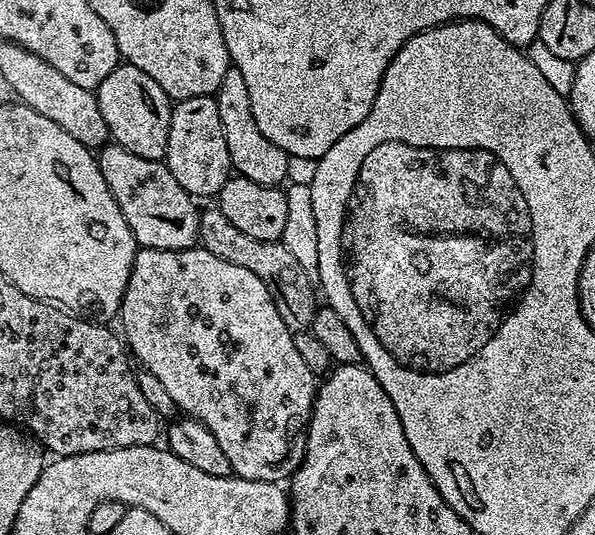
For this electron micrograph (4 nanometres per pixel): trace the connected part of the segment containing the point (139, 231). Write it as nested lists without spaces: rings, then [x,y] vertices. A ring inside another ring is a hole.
[[[108,143],[99,150],[100,170],[106,179],[106,187],[114,195],[137,246],[145,249],[178,251],[193,248],[200,240],[200,214],[197,202],[170,175],[164,161],[142,159],[122,146]]]

